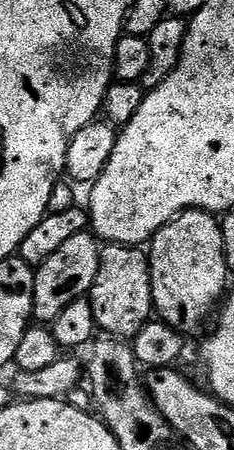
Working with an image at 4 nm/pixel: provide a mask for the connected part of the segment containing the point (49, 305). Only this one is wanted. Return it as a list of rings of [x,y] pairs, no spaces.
[[[88,230],[75,233],[56,253],[51,253],[47,261],[35,271],[35,289],[33,290],[33,319],[41,325],[52,325],[55,317],[71,305],[71,301],[88,296],[95,285],[95,277],[99,273],[101,247],[96,235]]]

